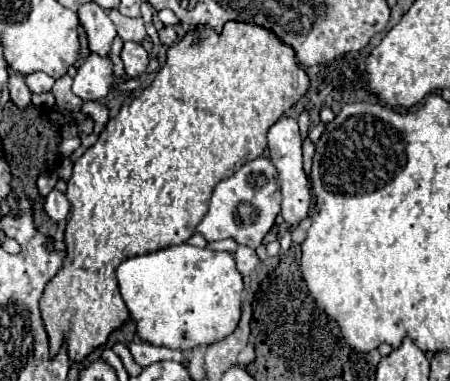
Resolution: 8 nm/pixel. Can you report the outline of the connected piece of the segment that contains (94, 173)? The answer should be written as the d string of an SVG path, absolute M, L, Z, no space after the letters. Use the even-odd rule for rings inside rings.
M226 23L226 27L222 29L222 35L214 35L214 31L210 31L210 27L198 27L196 31L190 31L182 41L178 41L176 45L172 45L166 53L166 63L164 67L160 67L156 79L152 81L150 87L146 87L128 107L122 107L120 113L116 117L110 119L110 123L106 125L106 129L100 133L98 141L94 147L90 147L76 163L74 163L74 173L68 181L68 191L66 197L72 205L70 211L70 221L66 225L66 259L64 259L64 267L60 269L60 273L46 285L44 295L40 299L40 311L42 311L42 319L46 325L46 333L50 337L50 355L56 355L62 345L68 349L68 359L70 361L82 361L86 359L94 349L102 347L108 343L108 337L112 331L120 329L128 319L128 307L124 305L120 291L118 291L118 283L116 283L116 267L130 257L136 255L144 255L150 251L158 251L162 247L170 247L170 245L178 245L178 243L186 243L198 223L202 221L202 217L208 211L208 203L210 203L210 195L214 191L214 187L218 185L218 181L234 175L244 163L260 157L266 149L266 133L268 129L284 115L286 109L290 109L304 93L308 91L308 77L306 73L300 69L300 65L296 63L294 51L290 47L286 47L284 43L278 43L278 39L274 39L274 35L270 35L270 31L262 29L262 27L254 27L248 23Z

